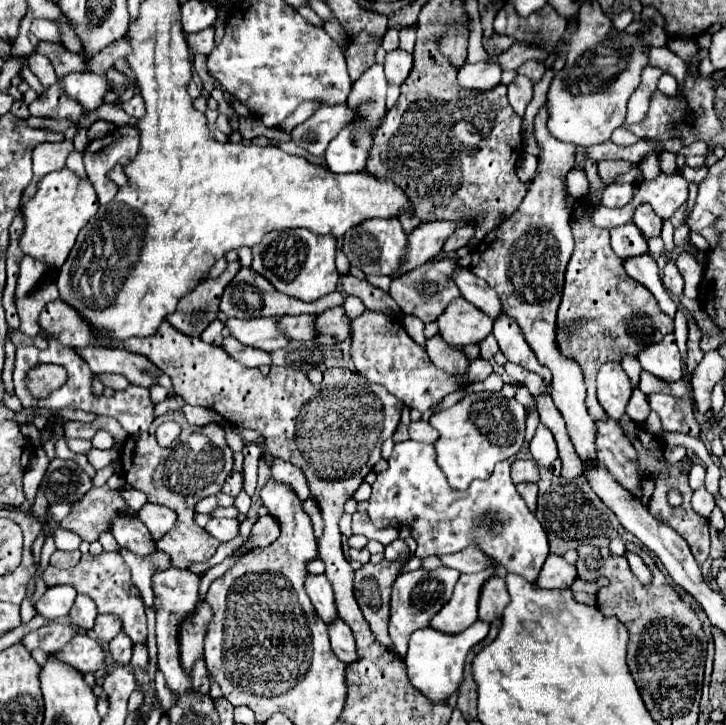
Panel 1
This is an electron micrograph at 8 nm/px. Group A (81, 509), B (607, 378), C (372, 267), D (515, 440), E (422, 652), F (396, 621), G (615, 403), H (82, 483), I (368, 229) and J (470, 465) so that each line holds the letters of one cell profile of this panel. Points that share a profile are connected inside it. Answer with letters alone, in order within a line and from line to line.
A
B G
C I
D J
E
F
H

